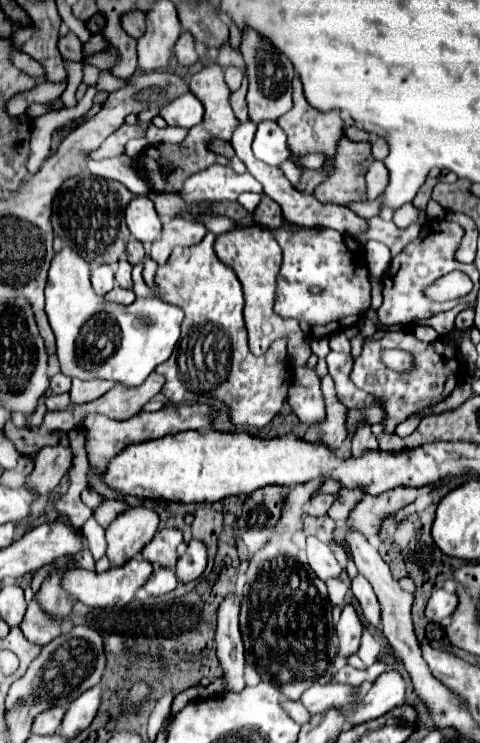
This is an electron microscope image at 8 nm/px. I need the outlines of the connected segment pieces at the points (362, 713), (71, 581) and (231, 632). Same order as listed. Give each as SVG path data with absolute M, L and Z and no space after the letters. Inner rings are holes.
M394 669L384 671L374 681L368 695L364 695L364 699L353 711L351 725L359 725L364 721L377 719L391 711L396 705L404 703L404 693L406 693L404 677Z
M144 557L130 559L122 567L110 567L104 573L86 571L86 569L70 569L62 577L62 587L78 601L82 601L88 607L124 607L130 601L134 601L136 591L148 581L148 575L152 573L152 563L148 563Z
M230 593L218 607L218 627L216 627L216 645L218 659L224 669L222 677L226 679L226 691L244 689L244 645L240 635L240 601Z

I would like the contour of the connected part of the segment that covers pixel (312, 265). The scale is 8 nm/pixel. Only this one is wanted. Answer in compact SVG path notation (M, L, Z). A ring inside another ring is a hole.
M282 227L272 233L286 253L278 275L274 303L274 311L282 319L296 319L300 329L314 339L340 333L366 315L370 309L370 283L362 245L358 245L350 235L332 229L316 231L304 227ZM316 287L322 291L314 293Z

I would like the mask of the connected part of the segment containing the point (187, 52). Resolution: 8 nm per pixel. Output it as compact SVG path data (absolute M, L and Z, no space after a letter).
M182 31L182 35L178 37L178 41L174 45L174 55L176 55L178 63L184 67L190 67L198 61L198 53L194 59L194 37L188 31Z

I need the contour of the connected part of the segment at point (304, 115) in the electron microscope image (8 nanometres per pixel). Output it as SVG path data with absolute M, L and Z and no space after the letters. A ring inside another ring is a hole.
M294 75L292 81L292 95L294 95L294 107L278 119L278 125L288 135L288 147L292 151L292 157L302 157L306 153L326 153L326 159L332 159L336 143L340 137L344 137L344 123L340 119L340 111L316 111L302 93L302 83L298 75Z

